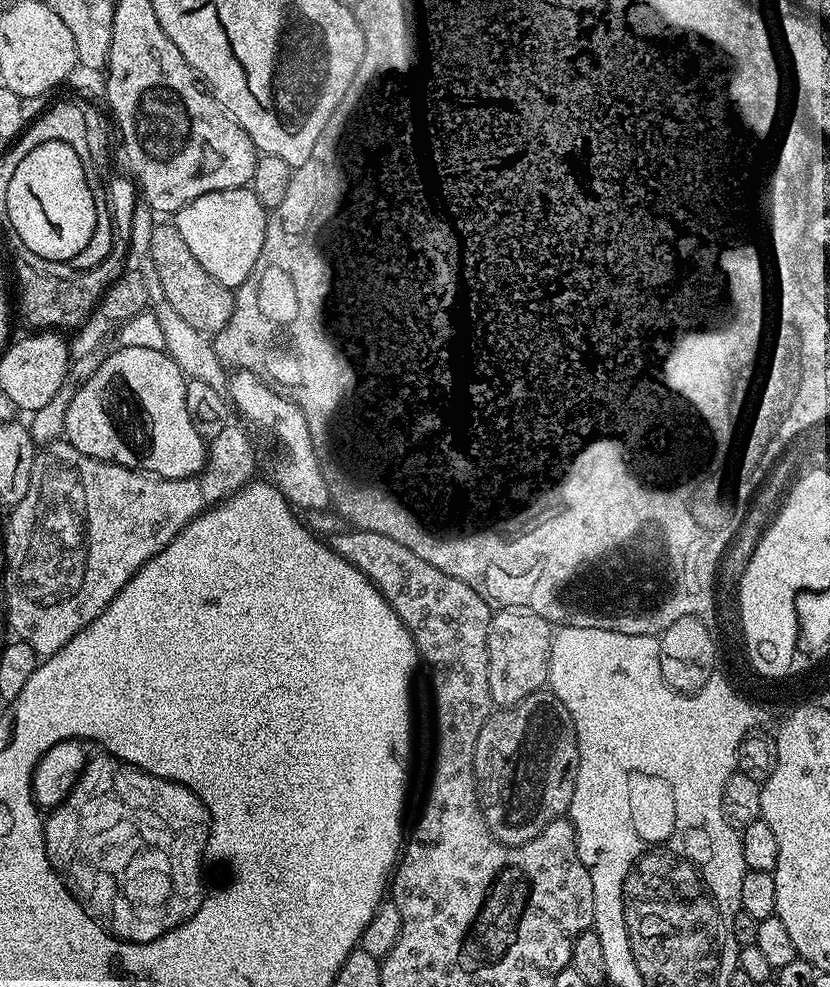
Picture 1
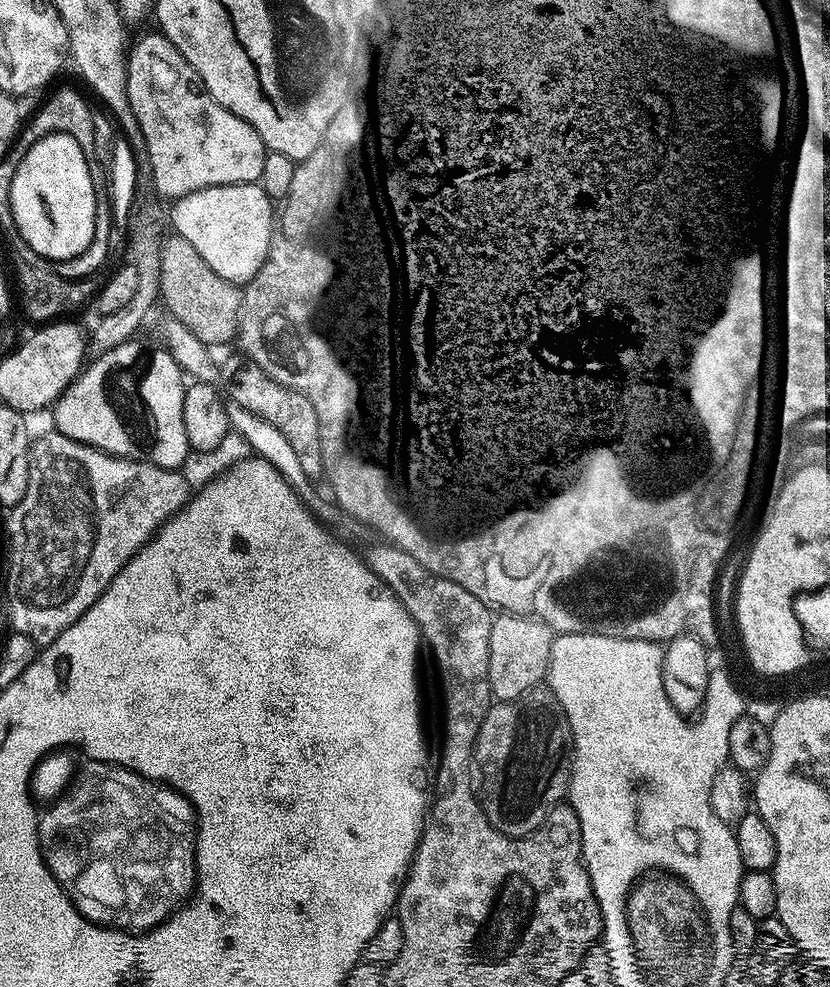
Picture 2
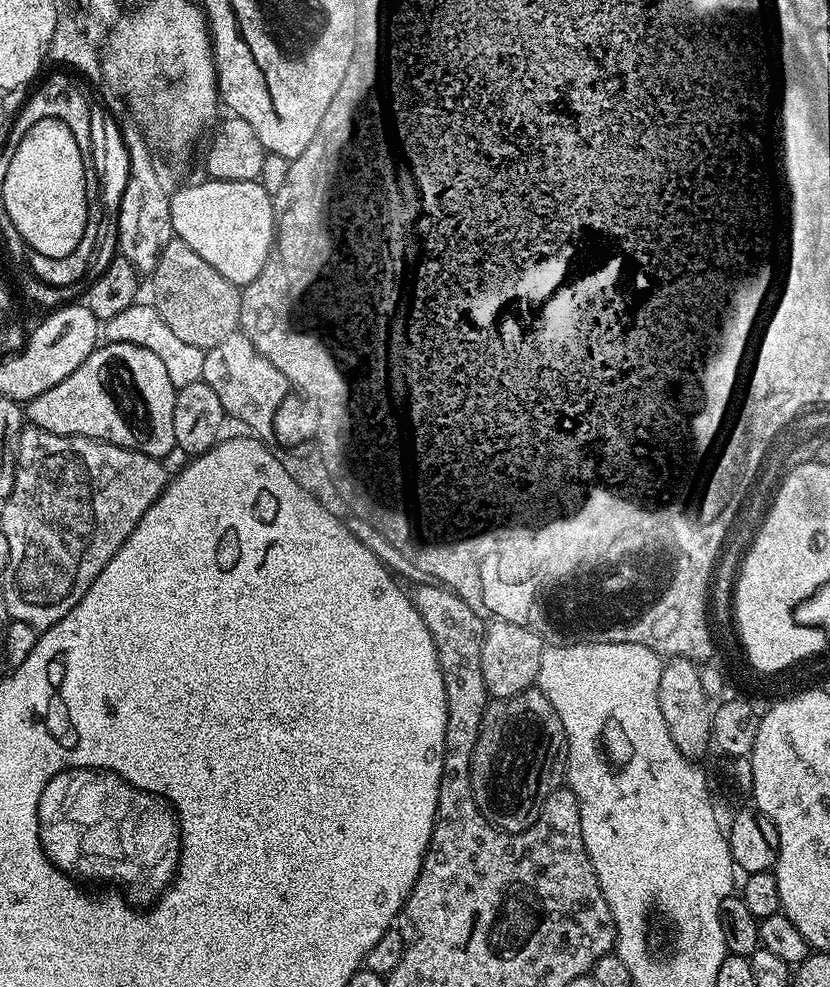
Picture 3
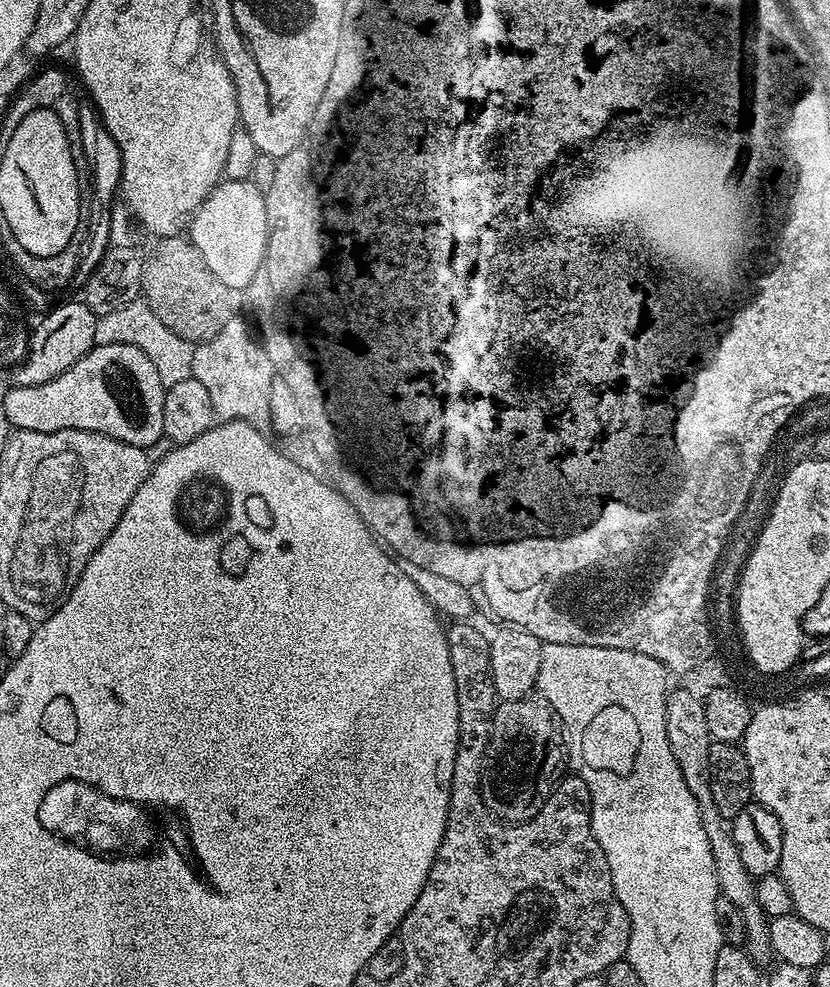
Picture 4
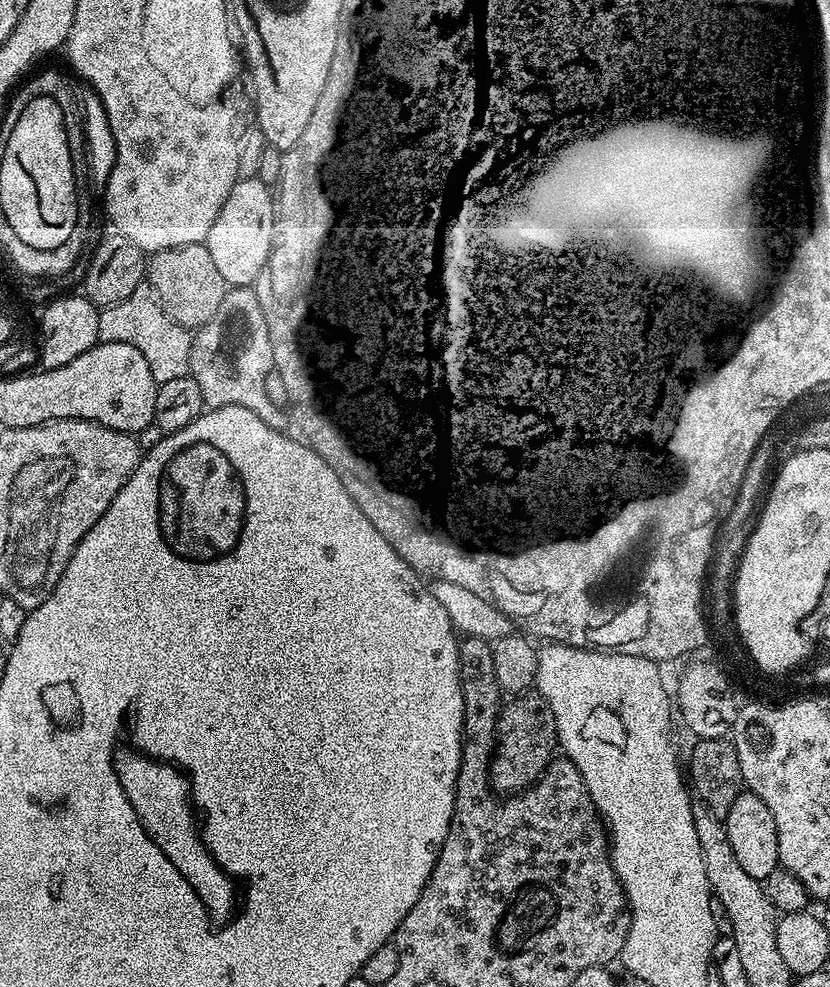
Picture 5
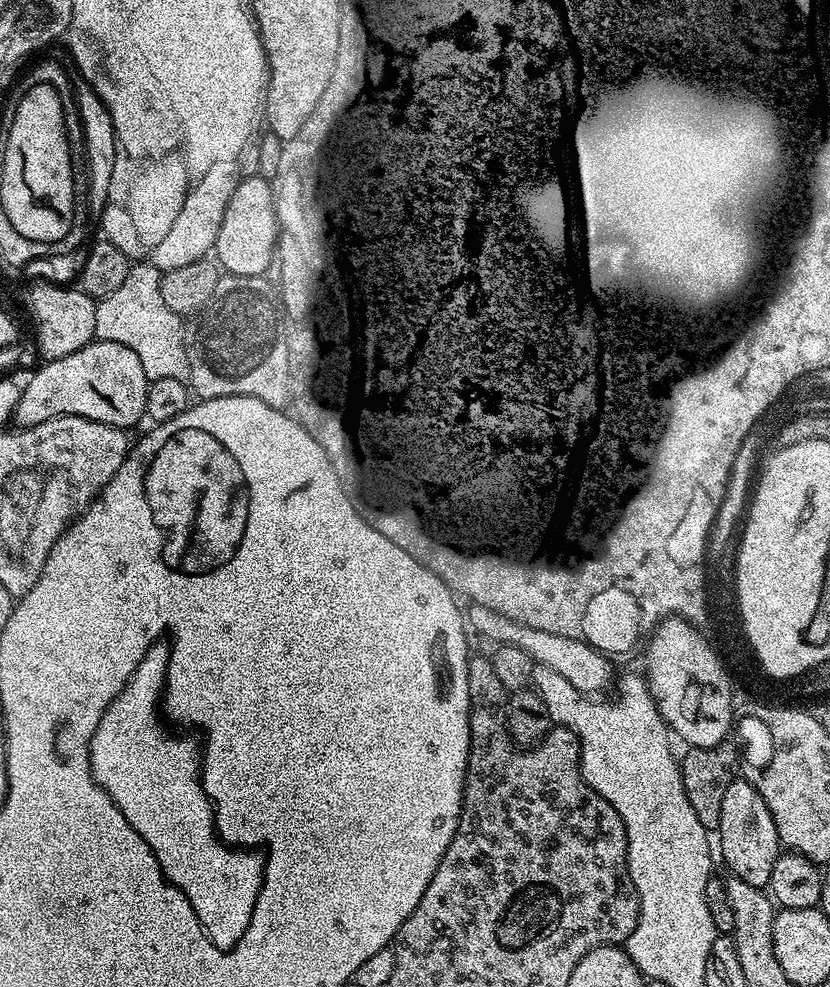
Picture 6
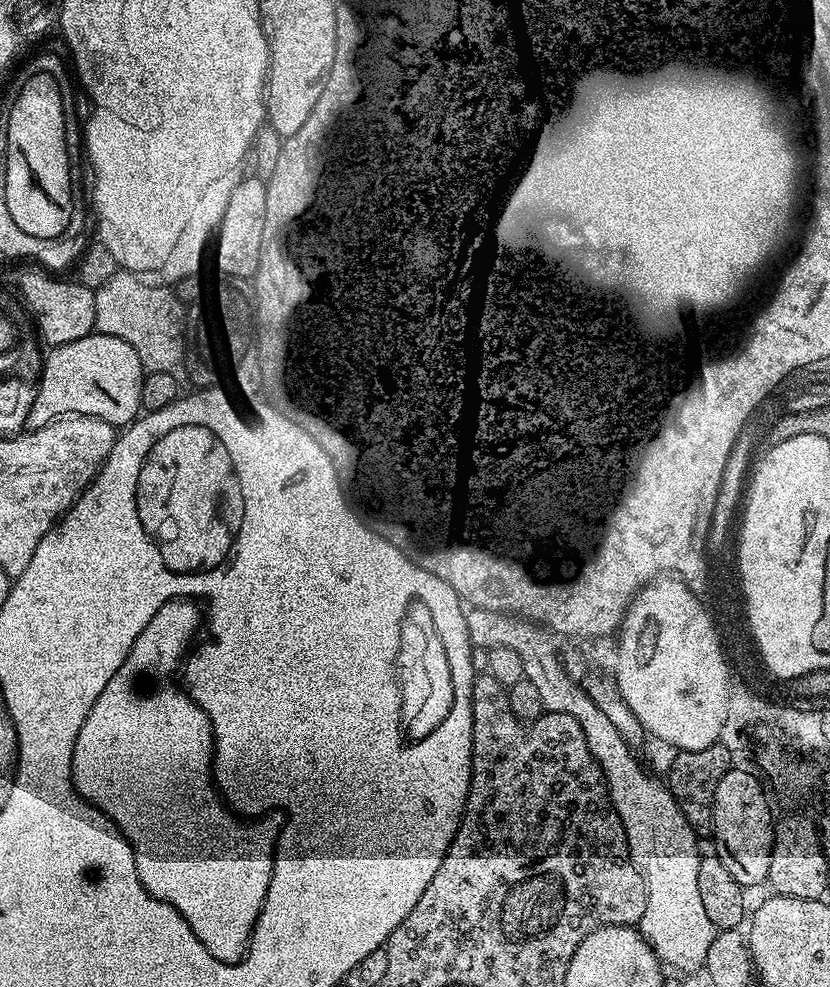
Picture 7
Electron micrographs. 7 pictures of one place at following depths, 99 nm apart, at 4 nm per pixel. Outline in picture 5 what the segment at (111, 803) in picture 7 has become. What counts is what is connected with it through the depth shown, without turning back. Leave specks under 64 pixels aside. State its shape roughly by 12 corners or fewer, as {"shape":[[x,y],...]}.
{"shape":[[117,751],[116,777],[140,825],[213,922],[238,888],[204,846],[189,777]]}

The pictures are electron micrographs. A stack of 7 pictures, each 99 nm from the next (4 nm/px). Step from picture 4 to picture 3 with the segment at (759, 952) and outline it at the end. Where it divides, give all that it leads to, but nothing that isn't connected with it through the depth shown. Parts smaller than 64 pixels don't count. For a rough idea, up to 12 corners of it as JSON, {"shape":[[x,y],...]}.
{"shape":[[697,661],[660,669],[658,706],[689,758],[712,744],[713,705]]}

